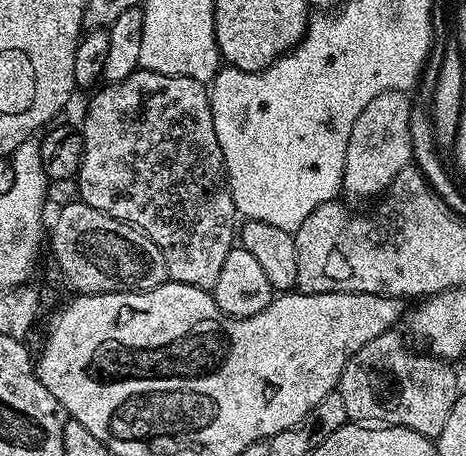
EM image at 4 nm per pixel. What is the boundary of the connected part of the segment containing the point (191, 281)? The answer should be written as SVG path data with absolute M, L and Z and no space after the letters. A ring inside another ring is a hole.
M144 69L135 70L126 79L105 85L105 88L90 101L89 108L85 111L85 124L80 124L79 130L83 137L83 157L81 158L81 168L78 169L75 178L80 202L91 205L91 209L99 209L119 221L137 227L151 241L155 241L157 248L163 252L163 261L167 265L167 273L172 282L186 283L192 287L213 288L219 277L219 269L223 269L223 257L227 257L227 253L235 245L233 219L236 220L238 214L225 178L225 162L223 153L219 149L219 141L215 137L215 121L211 117L211 105L206 84L178 75L164 75Z

